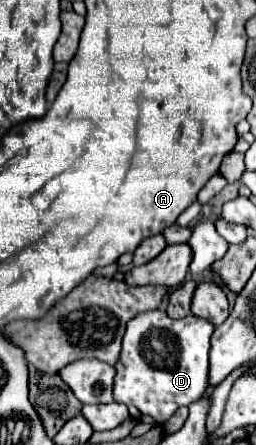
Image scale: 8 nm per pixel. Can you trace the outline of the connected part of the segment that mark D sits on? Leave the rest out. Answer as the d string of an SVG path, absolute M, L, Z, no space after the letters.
M151 310L131 318L117 362L115 400L129 408L133 420L149 416L155 424L163 424L179 406L189 406L201 398L207 392L209 338L213 330L211 322L193 314L171 320L163 310Z

